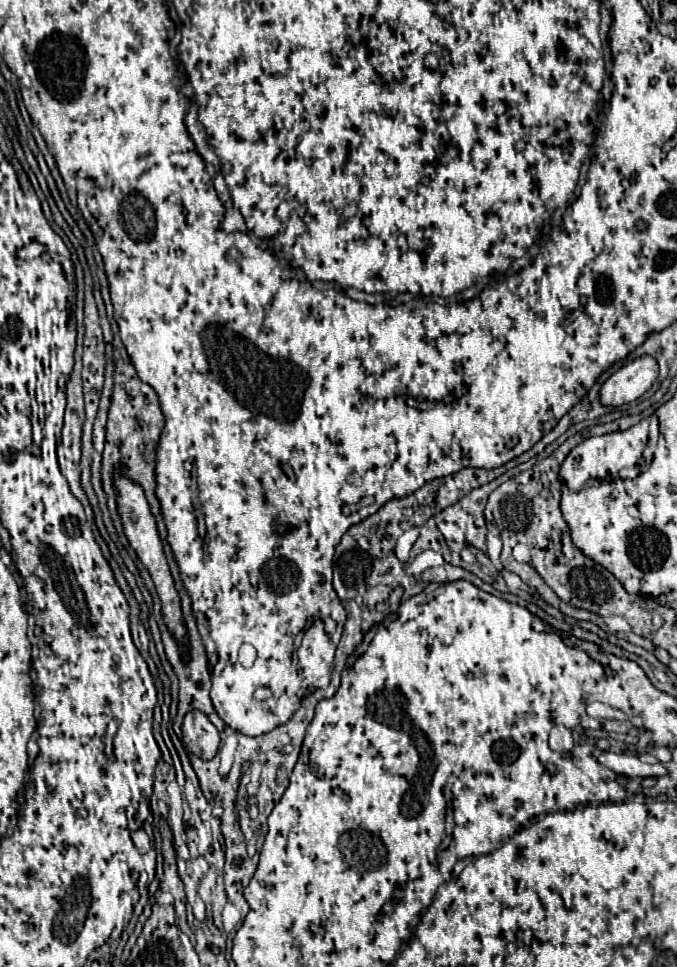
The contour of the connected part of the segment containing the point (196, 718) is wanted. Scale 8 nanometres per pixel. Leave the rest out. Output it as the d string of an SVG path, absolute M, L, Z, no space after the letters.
M199 710L189 712L183 720L181 730L183 730L185 744L195 756L203 760L209 760L215 756L219 746L219 732L205 714L201 714Z

